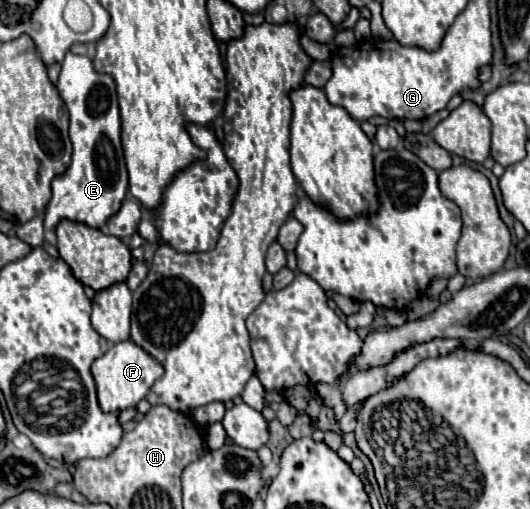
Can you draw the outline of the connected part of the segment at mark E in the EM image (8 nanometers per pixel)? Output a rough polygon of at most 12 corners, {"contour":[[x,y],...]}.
{"contour":[[67,52],[73,158],[45,228],[101,228],[127,194],[115,80]]}

